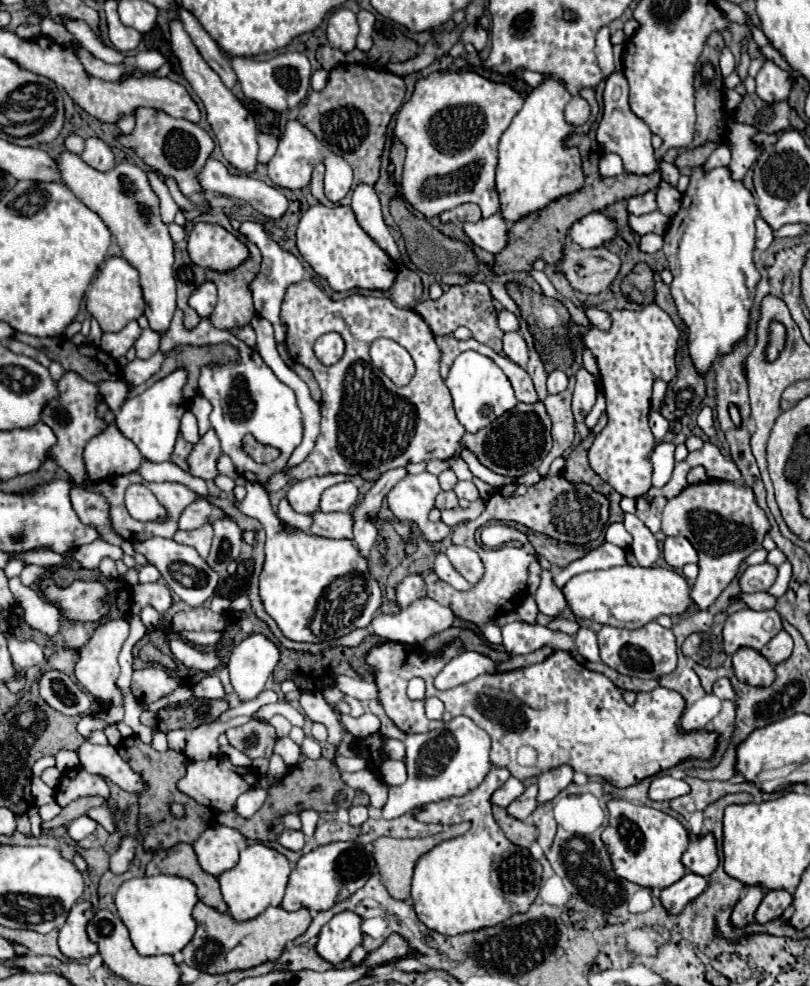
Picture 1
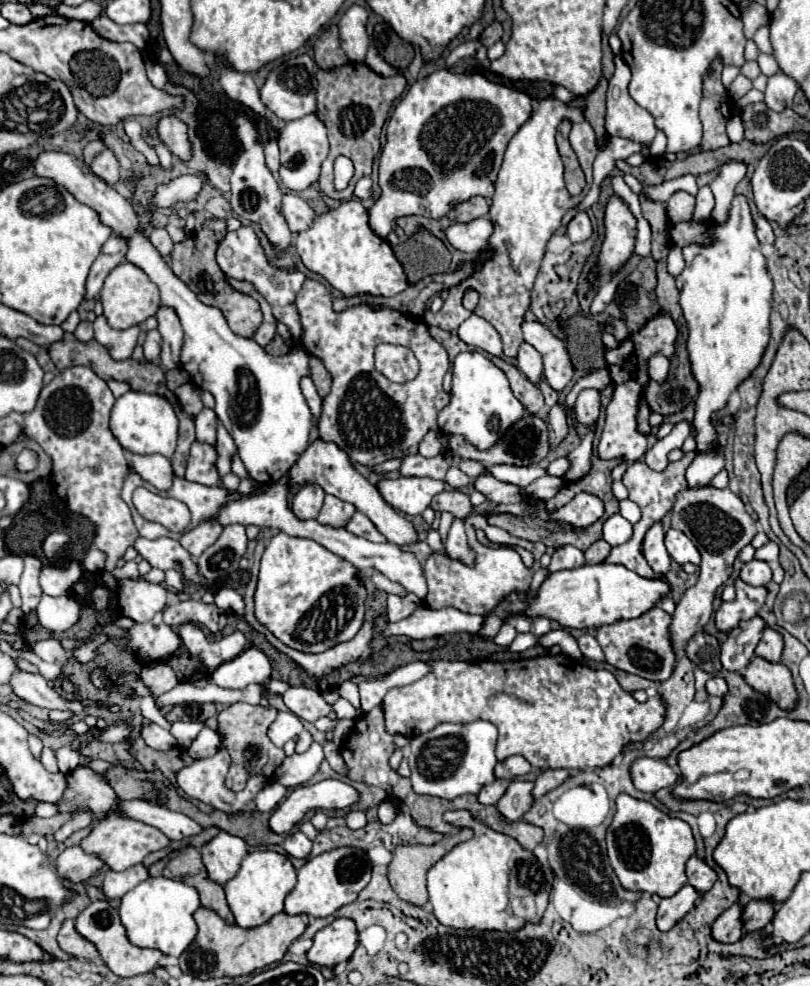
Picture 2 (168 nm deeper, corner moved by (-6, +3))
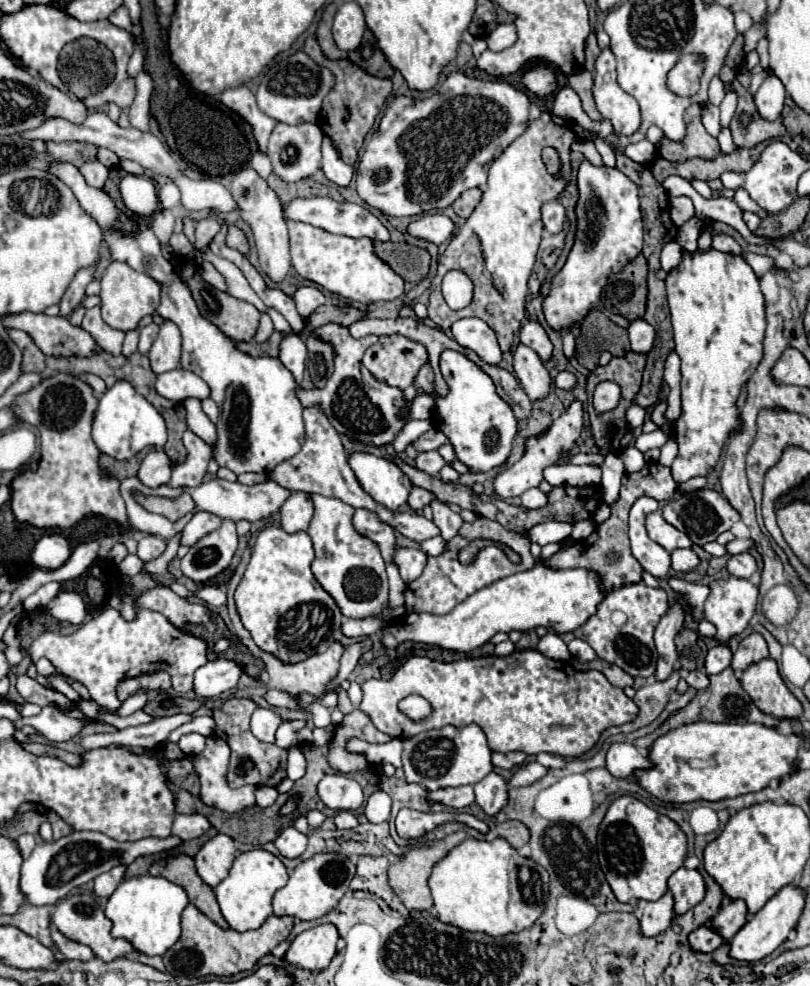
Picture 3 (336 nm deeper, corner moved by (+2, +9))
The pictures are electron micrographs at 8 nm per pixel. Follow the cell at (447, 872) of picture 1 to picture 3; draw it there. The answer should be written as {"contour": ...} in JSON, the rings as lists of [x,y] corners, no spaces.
{"contour":[[[468,837],[464,843],[454,847],[432,871],[432,877],[428,881],[434,897],[434,909],[438,913],[438,919],[442,923],[460,927],[462,931],[478,931],[486,933],[490,937],[502,937],[506,933],[512,933],[512,919],[506,915],[506,907],[510,901],[510,861],[512,857],[519,855],[510,847],[506,839],[494,839],[494,841],[478,841]]]}

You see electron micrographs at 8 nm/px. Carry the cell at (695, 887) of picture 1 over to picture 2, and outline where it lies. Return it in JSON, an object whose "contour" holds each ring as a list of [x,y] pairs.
{"contour":[[[684,885],[676,895],[664,897],[658,907],[656,925],[660,931],[672,929],[700,899],[700,893],[692,885]]]}

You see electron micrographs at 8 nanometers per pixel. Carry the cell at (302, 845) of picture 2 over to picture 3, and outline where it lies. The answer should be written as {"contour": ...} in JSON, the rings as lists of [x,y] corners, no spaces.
{"contour":[[[294,827],[284,829],[284,831],[278,835],[278,839],[274,841],[274,845],[278,847],[278,851],[280,851],[284,857],[288,857],[288,859],[300,857],[300,855],[304,853],[304,849],[306,849],[306,843],[308,843],[306,835],[300,833],[300,831],[296,831]]]}

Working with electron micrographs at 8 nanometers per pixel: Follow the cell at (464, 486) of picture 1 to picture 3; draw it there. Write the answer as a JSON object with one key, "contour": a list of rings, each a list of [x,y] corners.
{"contour":[[[574,401],[558,419],[552,421],[552,425],[544,433],[526,439],[526,451],[520,457],[520,461],[516,461],[512,467],[508,467],[506,471],[502,471],[496,477],[496,481],[494,481],[496,493],[502,499],[508,499],[508,497],[518,497],[518,495],[522,495],[524,491],[528,491],[532,487],[538,487],[542,483],[542,479],[544,479],[542,471],[546,467],[550,467],[550,465],[556,465],[562,455],[566,455],[566,453],[572,451],[574,443],[578,441],[578,437],[582,433],[582,427],[584,427],[582,425],[582,403]]]}

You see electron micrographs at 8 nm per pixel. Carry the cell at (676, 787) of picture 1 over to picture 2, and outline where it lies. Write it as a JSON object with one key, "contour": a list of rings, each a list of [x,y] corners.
{"contour":[[[650,757],[636,759],[632,763],[630,773],[636,789],[644,793],[656,793],[658,789],[672,787],[678,783],[678,775],[668,767],[668,763]]]}

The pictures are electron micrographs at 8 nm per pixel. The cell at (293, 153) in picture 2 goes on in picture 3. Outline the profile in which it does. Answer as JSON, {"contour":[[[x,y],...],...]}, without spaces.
{"contour":[[[278,123],[276,129],[272,131],[270,143],[268,143],[268,155],[272,161],[274,173],[288,183],[312,177],[320,169],[320,159],[322,159],[320,143],[322,143],[322,131],[318,125],[312,125],[312,123],[300,123],[300,125]]]}

